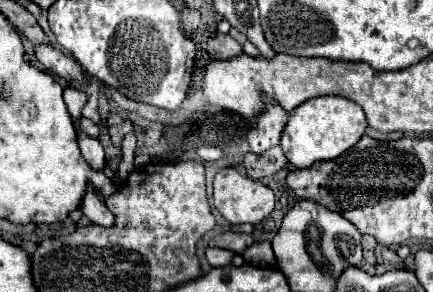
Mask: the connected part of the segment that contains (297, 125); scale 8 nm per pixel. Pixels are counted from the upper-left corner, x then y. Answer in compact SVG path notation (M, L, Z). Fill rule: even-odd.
M314 97L304 101L290 113L290 123L282 131L280 147L284 149L290 165L298 169L312 167L316 161L330 161L350 147L364 135L368 123L362 107L346 97Z

